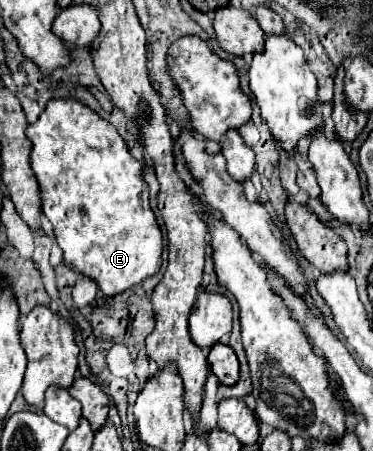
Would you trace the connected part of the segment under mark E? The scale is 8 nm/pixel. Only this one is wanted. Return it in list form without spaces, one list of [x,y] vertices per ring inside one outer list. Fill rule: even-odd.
[[[52,99],[46,109],[42,111],[42,115],[38,117],[36,123],[28,125],[26,129],[26,137],[32,141],[32,153],[30,153],[30,163],[32,163],[32,169],[34,169],[34,175],[40,183],[40,191],[42,191],[42,211],[44,215],[50,219],[52,227],[54,227],[54,235],[56,235],[56,241],[64,253],[64,263],[66,265],[72,265],[72,269],[88,275],[90,279],[94,279],[98,283],[98,287],[108,295],[116,295],[116,293],[122,293],[126,289],[130,289],[132,285],[136,283],[142,283],[146,277],[154,275],[162,263],[160,255],[162,255],[162,231],[160,231],[160,225],[156,221],[156,215],[154,211],[150,209],[150,203],[148,203],[148,185],[142,177],[142,163],[138,159],[134,159],[130,155],[130,149],[128,145],[124,143],[124,139],[120,137],[120,133],[116,131],[116,127],[108,121],[104,121],[102,117],[98,117],[98,113],[94,113],[86,103],[82,103],[80,99]]]

